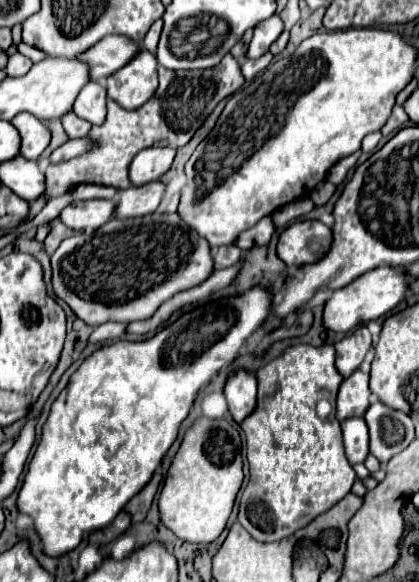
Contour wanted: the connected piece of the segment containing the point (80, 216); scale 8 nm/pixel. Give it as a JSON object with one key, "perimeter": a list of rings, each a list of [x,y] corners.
{"perimeter":[[[87,200],[87,202],[73,202],[61,210],[59,220],[73,230],[87,232],[97,230],[113,216],[113,202],[107,200]]]}

